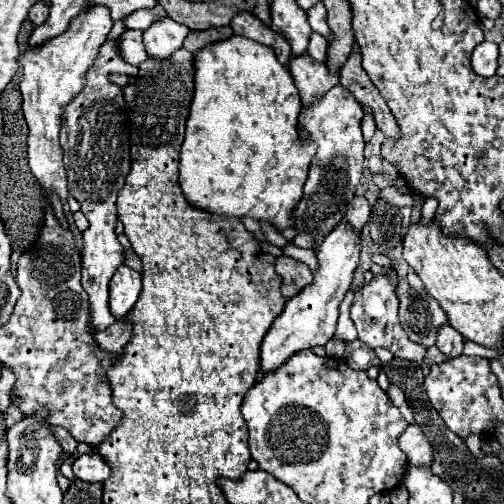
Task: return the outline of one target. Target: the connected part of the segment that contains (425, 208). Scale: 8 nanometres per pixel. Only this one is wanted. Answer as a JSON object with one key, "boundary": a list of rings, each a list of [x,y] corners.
{"boundary":[[[428,198],[428,200],[422,204],[422,208],[420,208],[420,222],[422,222],[422,224],[432,222],[436,208],[438,208],[438,202],[436,202],[434,198]]]}

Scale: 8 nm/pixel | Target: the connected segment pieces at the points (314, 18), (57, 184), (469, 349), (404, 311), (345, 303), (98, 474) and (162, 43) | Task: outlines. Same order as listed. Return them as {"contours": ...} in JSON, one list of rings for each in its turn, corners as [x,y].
{"contours":[[[[322,2],[314,4],[310,10],[308,10],[308,24],[312,26],[314,32],[322,34],[328,42],[334,40],[334,32],[330,32],[330,26],[326,24],[326,8]]],[[[92,6],[92,8],[88,8],[86,12],[82,12],[80,16],[76,16],[76,18],[70,22],[70,28],[68,28],[64,34],[60,34],[60,36],[54,38],[54,40],[48,40],[48,42],[42,44],[38,50],[26,50],[26,52],[20,56],[20,64],[22,64],[22,70],[24,70],[24,80],[20,82],[20,92],[22,92],[22,98],[24,98],[22,110],[24,110],[26,124],[28,124],[28,164],[30,164],[32,174],[36,176],[38,184],[40,184],[42,190],[46,192],[46,200],[48,200],[48,202],[50,202],[48,192],[56,194],[62,204],[68,200],[66,170],[64,170],[64,164],[62,164],[62,146],[60,146],[60,138],[58,138],[58,134],[60,134],[60,124],[62,124],[62,114],[64,114],[64,108],[66,108],[66,106],[74,100],[74,96],[82,90],[84,80],[86,80],[86,72],[88,72],[88,68],[94,64],[94,60],[98,58],[98,48],[106,42],[110,28],[112,28],[110,12],[108,12],[104,6]]],[[[465,341],[463,354],[466,356],[478,356],[486,359],[496,359],[498,358],[498,350],[490,350],[488,348],[484,348],[484,346],[480,346],[472,341]]],[[[404,278],[398,282],[400,324],[406,328],[410,340],[420,344],[434,344],[436,332],[446,324],[446,312],[428,294],[412,294]]],[[[348,290],[346,298],[340,304],[340,318],[338,318],[338,330],[336,330],[336,338],[342,340],[344,344],[356,340],[356,332],[354,332],[354,324],[350,320],[350,304],[354,302],[354,294],[356,290]]],[[[98,452],[78,456],[74,460],[72,470],[74,470],[74,476],[78,476],[84,482],[104,482],[112,472],[110,464]]],[[[164,18],[156,24],[152,24],[144,32],[144,46],[150,58],[154,60],[166,60],[170,58],[178,48],[182,48],[182,42],[190,30],[170,18]]]]}

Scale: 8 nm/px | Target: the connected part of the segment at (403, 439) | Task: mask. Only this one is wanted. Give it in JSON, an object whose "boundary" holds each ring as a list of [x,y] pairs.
{"boundary":[[[408,424],[408,428],[398,438],[398,446],[408,456],[410,464],[428,466],[432,462],[432,446],[416,424]]]}

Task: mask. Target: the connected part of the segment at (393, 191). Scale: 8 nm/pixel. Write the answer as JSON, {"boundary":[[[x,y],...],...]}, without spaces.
{"boundary":[[[387,187],[380,190],[379,197],[393,206],[413,206],[413,199],[411,195],[401,195],[395,187]]]}

